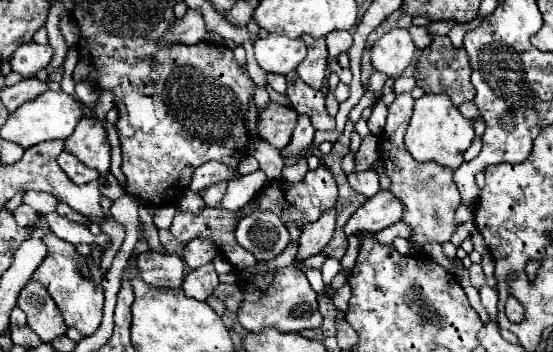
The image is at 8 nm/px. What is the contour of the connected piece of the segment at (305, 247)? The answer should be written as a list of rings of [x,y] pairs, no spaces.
[[[332,208],[326,214],[322,214],[316,222],[306,222],[302,226],[302,234],[300,234],[300,248],[298,248],[298,256],[296,262],[302,262],[308,256],[314,256],[318,252],[322,252],[322,248],[330,242],[334,228],[336,228],[336,216],[338,210]]]

